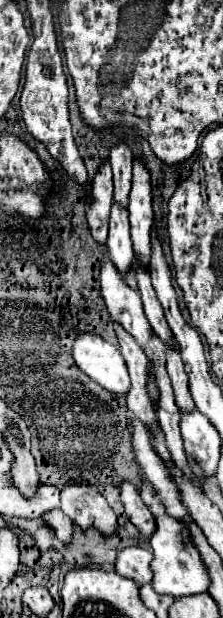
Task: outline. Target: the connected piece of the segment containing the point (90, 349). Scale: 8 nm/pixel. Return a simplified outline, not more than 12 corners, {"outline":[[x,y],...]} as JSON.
{"outline":[[83,334],[73,346],[75,364],[115,394],[131,388],[117,346]]}

